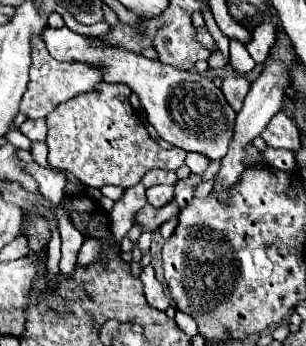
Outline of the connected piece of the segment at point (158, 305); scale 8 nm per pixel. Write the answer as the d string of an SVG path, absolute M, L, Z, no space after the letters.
M151 265L143 267L139 279L141 279L143 287L145 287L145 295L147 295L149 305L155 307L155 309L159 309L159 311L165 311L165 309L171 305L171 301L167 299L163 285L155 279L155 275L153 275L153 267L151 267Z

